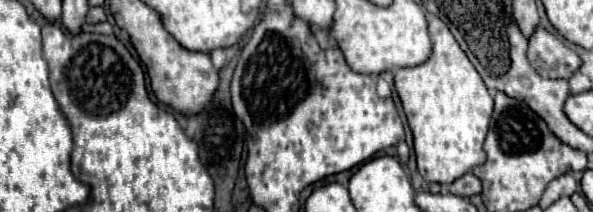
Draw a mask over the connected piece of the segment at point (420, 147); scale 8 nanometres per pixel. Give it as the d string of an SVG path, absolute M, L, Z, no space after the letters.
M439 18L429 22L429 38L433 44L429 60L413 68L399 68L395 72L395 88L413 132L419 174L425 182L451 184L485 162L483 140L493 112L493 98L467 54Z

